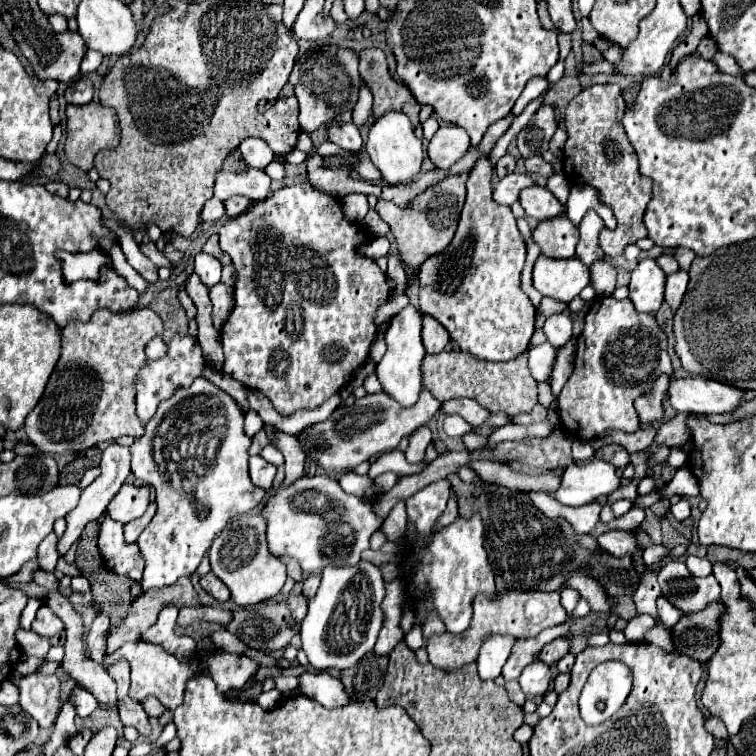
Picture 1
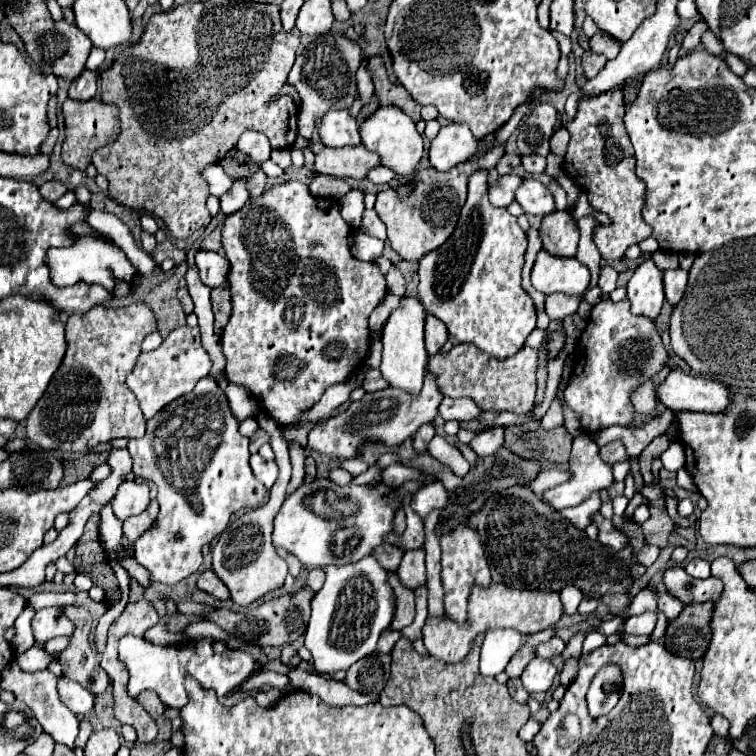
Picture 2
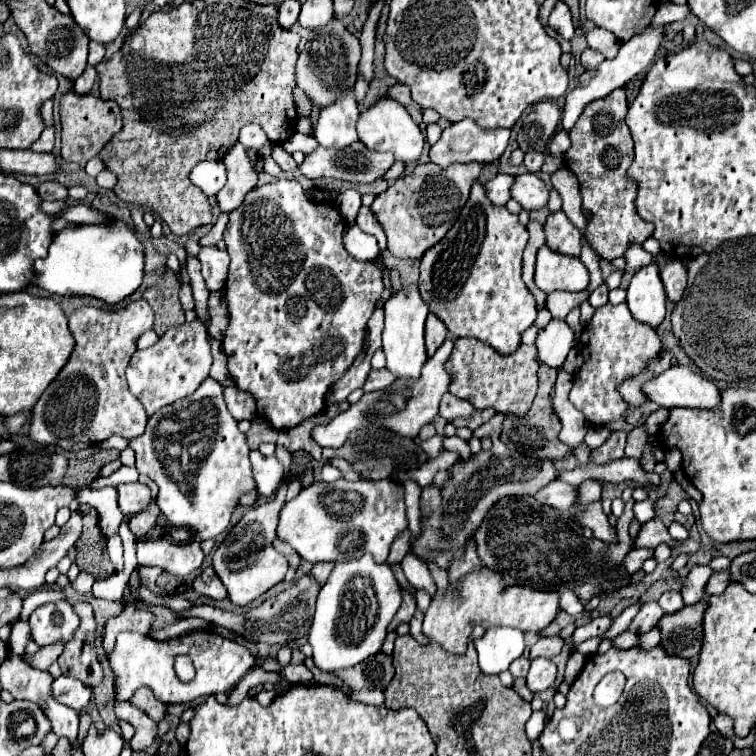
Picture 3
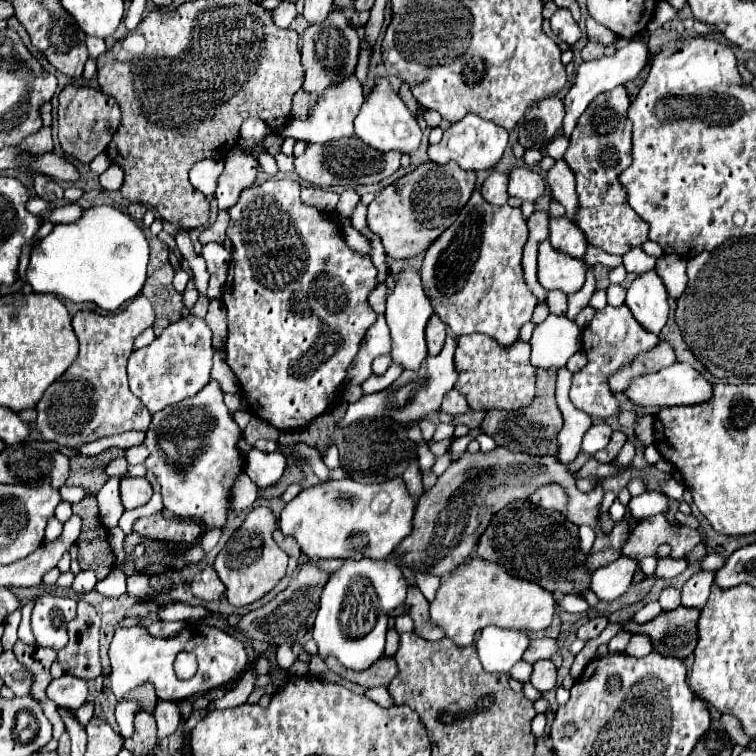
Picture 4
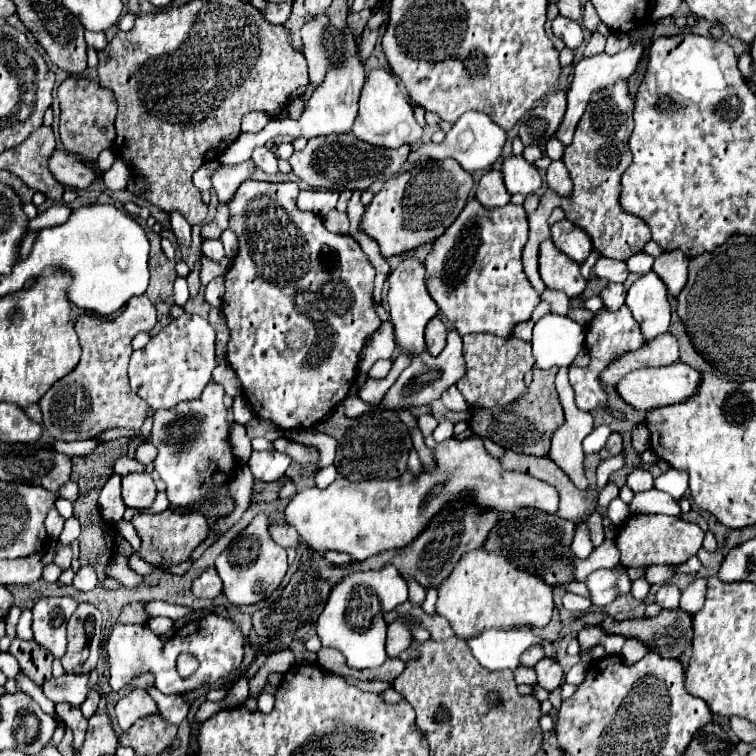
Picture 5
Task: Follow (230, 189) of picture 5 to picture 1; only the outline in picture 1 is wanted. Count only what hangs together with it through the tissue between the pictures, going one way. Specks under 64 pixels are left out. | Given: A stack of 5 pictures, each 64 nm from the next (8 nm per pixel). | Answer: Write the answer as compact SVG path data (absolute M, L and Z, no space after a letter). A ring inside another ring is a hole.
M230 196L224 200L224 208L226 208L226 216L238 216L240 212L244 212L250 206L250 198L246 196Z

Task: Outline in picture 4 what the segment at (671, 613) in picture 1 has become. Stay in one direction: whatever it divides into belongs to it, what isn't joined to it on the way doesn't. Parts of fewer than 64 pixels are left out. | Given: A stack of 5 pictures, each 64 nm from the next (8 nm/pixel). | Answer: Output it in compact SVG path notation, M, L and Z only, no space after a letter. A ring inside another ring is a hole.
M664 588L660 598L658 598L660 606L668 612L668 610L676 610L680 606L680 590L676 588Z

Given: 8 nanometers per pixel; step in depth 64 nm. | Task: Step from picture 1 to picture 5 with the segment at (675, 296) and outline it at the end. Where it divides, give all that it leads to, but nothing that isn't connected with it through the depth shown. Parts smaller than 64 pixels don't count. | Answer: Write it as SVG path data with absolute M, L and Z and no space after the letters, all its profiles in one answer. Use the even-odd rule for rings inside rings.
M680 250L674 252L662 252L654 260L654 272L664 280L668 292L672 296L678 296L686 284L688 274L688 256L684 256Z

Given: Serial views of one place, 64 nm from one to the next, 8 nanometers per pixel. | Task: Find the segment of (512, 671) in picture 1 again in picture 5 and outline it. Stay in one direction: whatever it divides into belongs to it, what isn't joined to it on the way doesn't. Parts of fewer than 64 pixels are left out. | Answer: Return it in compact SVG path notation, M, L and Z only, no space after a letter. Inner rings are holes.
M516 668L514 670L516 674L516 684L530 684L530 686L536 686L536 672L534 668Z

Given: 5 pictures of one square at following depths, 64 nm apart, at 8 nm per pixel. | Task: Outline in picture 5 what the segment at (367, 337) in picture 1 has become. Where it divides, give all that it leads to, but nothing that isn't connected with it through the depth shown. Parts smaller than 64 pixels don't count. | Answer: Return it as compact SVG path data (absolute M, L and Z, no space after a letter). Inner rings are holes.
M250 178L240 184L236 196L228 202L230 228L240 240L238 254L224 276L226 294L222 312L230 328L228 362L240 378L242 392L256 416L270 420L282 430L314 428L336 404L344 402L358 374L360 352L382 324L372 302L374 268L360 244L352 236L328 232L318 214L300 212L296 208L296 196L296 182L274 184ZM310 304L316 310L312 316L306 312ZM292 326L302 326L306 330L306 346L298 352L290 350L284 342Z

